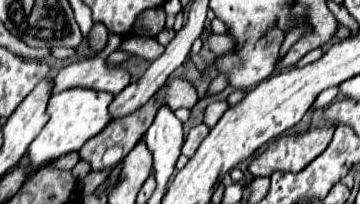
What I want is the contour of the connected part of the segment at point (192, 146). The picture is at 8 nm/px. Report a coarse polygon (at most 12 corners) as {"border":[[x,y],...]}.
{"border":[[206,123],[192,127],[182,153],[192,157],[210,127]]}

